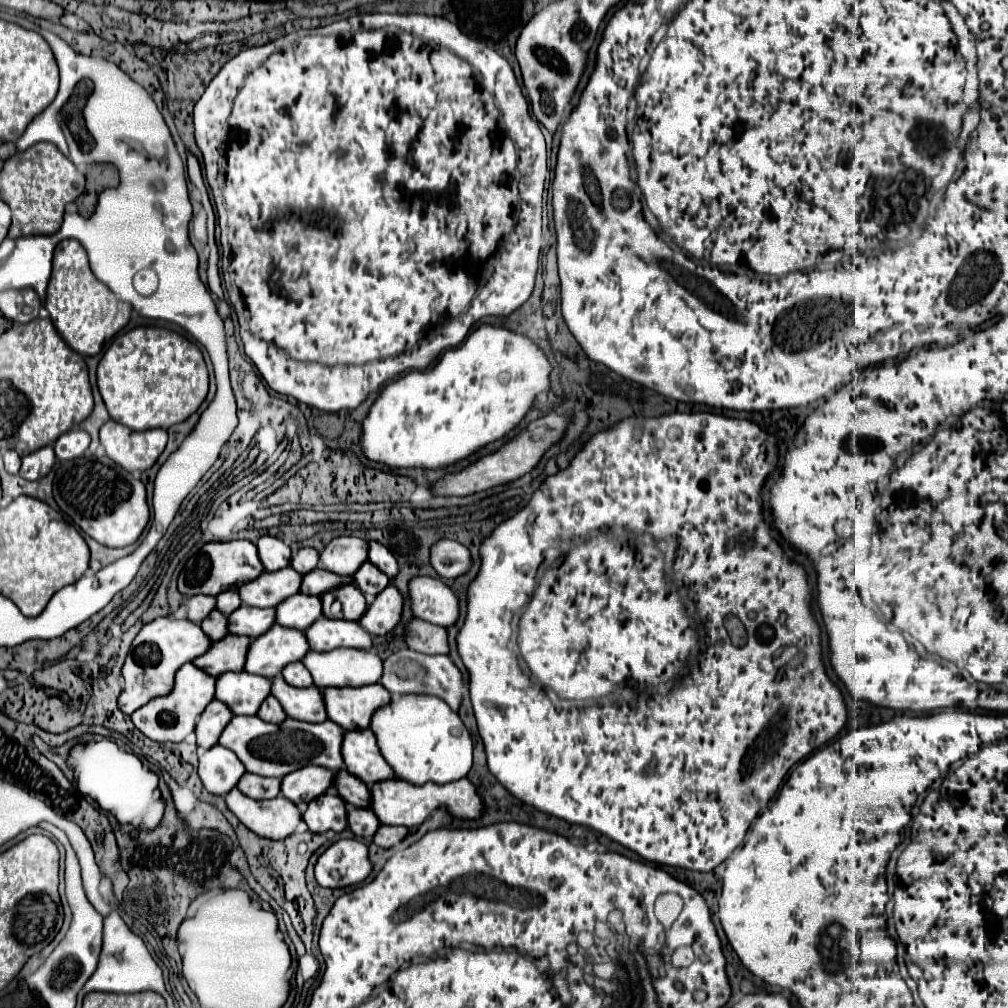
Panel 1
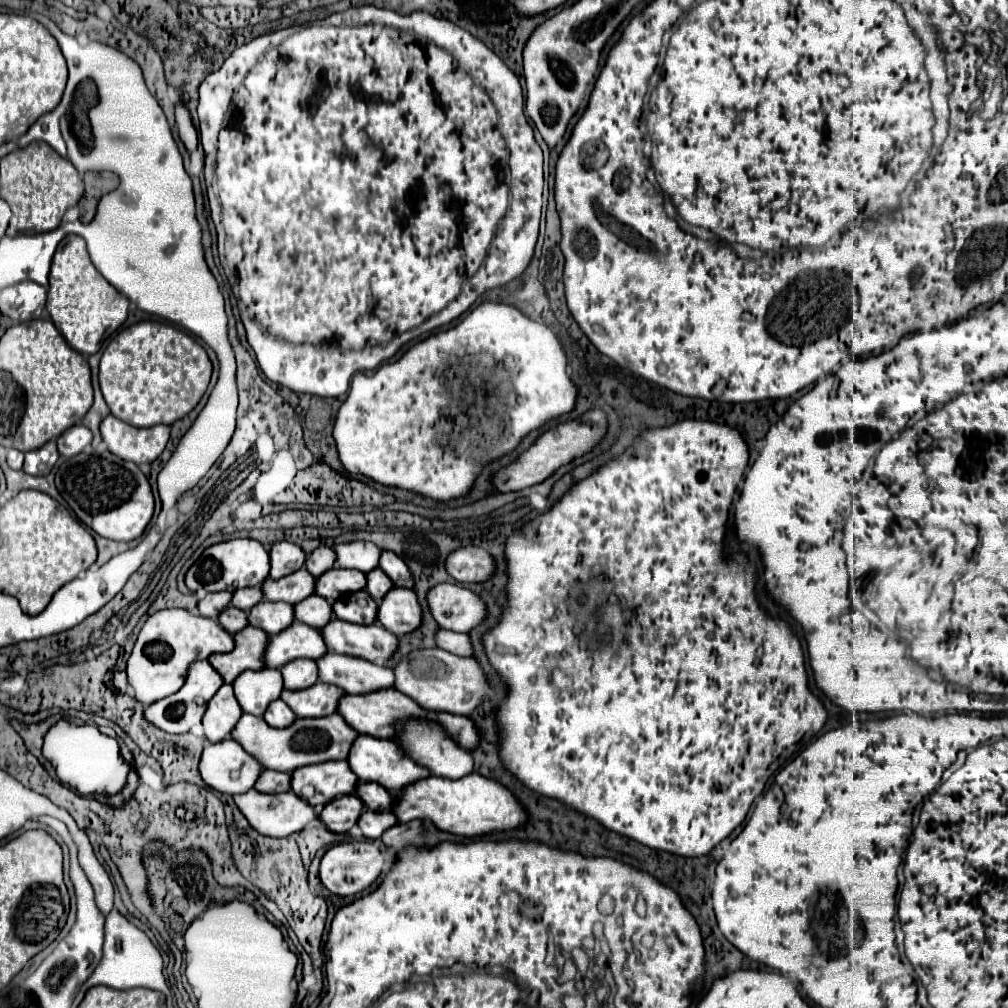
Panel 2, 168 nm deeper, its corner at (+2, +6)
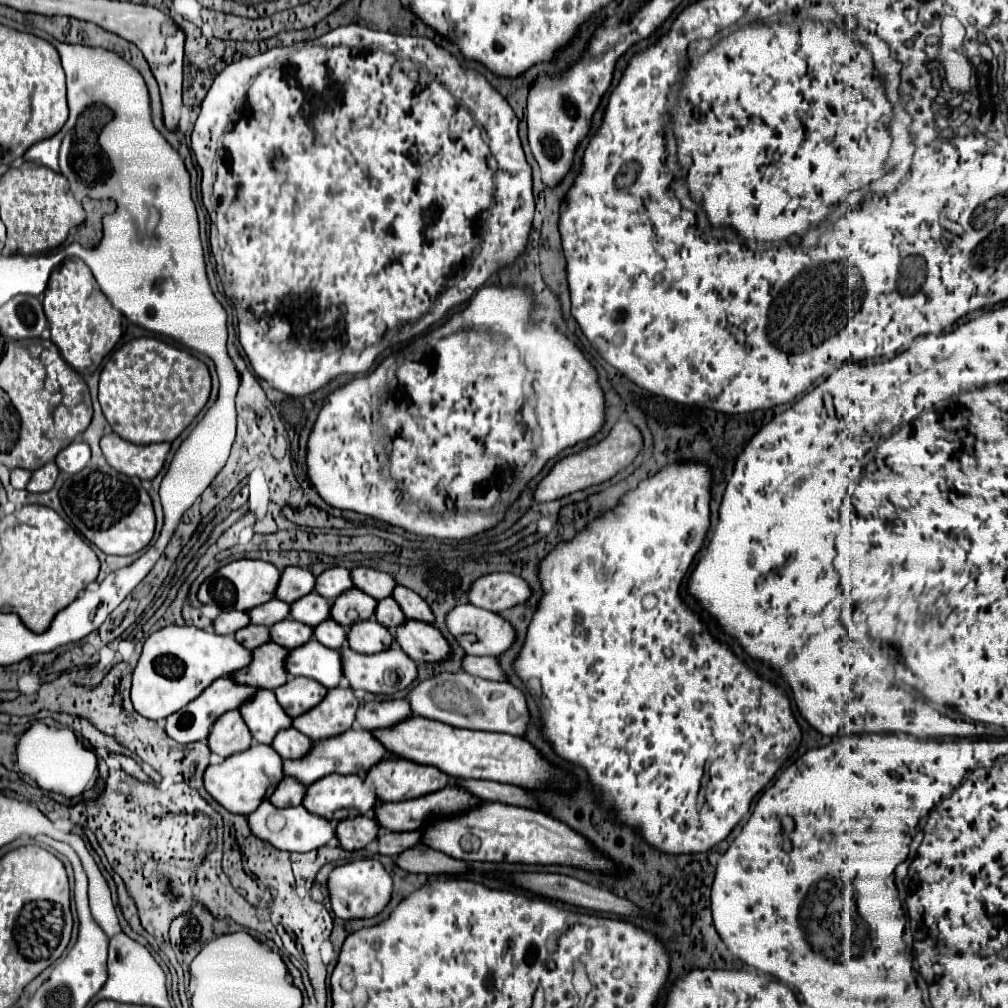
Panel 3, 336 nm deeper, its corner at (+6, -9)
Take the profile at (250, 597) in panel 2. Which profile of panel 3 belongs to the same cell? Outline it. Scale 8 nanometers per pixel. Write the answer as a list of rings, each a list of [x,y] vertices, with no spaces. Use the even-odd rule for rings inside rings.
[[[272,599],[260,607],[254,607],[250,611],[250,619],[252,623],[256,625],[266,625],[266,627],[272,627],[274,623],[280,623],[284,619],[290,617],[290,605],[288,603],[282,603],[280,599]]]

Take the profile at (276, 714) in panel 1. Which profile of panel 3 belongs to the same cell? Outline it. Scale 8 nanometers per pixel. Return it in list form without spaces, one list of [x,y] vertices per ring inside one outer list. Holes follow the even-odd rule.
[[[294,727],[280,731],[272,743],[272,747],[282,755],[282,759],[302,759],[310,753],[312,745],[314,741],[310,741],[304,733]]]

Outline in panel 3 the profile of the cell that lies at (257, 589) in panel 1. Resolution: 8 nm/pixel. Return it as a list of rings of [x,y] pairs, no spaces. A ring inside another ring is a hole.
[[[310,593],[290,605],[292,619],[302,621],[312,627],[316,627],[316,623],[330,619],[330,607],[332,607],[332,603],[318,593]]]

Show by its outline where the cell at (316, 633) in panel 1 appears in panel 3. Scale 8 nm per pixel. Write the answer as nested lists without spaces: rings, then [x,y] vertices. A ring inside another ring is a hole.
[[[394,643],[388,651],[382,651],[376,655],[358,655],[358,653],[350,651],[348,647],[344,647],[342,649],[342,667],[344,667],[344,677],[348,679],[348,683],[354,691],[362,689],[372,695],[392,695],[396,691],[404,691],[418,677],[416,661],[412,661],[398,647],[398,643]]]

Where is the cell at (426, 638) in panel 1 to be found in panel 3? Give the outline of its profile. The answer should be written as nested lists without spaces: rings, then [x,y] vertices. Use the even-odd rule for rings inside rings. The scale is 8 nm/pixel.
[[[466,655],[464,657],[464,671],[482,679],[490,681],[506,681],[506,675],[500,667],[500,661],[496,657],[474,657]]]

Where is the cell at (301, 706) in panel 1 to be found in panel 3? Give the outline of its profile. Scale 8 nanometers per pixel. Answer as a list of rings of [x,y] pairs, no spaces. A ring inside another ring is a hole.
[[[346,685],[328,691],[326,699],[312,711],[294,719],[294,727],[314,741],[330,739],[348,731],[356,721],[360,699]]]

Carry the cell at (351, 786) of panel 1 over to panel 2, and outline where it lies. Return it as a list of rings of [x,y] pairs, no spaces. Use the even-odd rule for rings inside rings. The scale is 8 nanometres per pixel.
[[[360,782],[356,786],[356,796],[364,802],[368,810],[376,810],[376,812],[388,810],[394,804],[394,796],[386,788],[374,782]]]

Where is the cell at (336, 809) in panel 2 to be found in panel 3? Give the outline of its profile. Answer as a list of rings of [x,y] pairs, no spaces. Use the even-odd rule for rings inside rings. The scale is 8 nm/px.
[[[360,815],[360,817],[354,817],[354,819],[340,821],[336,835],[342,843],[342,849],[354,851],[354,849],[364,849],[366,845],[376,841],[378,831],[380,831],[380,825],[378,825],[376,817]]]

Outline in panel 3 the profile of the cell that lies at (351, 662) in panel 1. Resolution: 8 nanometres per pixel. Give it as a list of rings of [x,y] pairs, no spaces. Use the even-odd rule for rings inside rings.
[[[394,699],[368,703],[368,707],[362,703],[356,715],[356,723],[366,731],[376,731],[398,725],[400,721],[406,721],[410,717],[414,717],[414,713],[410,711],[410,703],[406,703],[406,699]]]

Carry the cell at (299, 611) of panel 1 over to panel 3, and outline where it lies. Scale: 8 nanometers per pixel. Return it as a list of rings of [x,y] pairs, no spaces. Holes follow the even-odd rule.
[[[326,619],[318,627],[314,627],[314,639],[332,649],[342,649],[346,645],[346,629],[334,619]]]

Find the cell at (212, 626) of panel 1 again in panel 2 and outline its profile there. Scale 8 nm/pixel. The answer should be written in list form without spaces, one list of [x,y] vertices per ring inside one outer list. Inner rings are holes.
[[[228,606],[228,608],[224,608],[224,612],[218,616],[218,624],[220,624],[226,632],[234,634],[234,632],[238,632],[238,630],[242,630],[242,628],[248,626],[248,622],[246,622],[246,612],[242,612],[242,610],[234,608],[234,606]]]

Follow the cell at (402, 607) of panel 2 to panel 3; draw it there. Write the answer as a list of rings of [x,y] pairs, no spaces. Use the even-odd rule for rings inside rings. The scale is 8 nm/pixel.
[[[408,619],[394,631],[394,637],[404,653],[418,663],[442,663],[452,655],[448,639],[434,625],[422,621]]]

